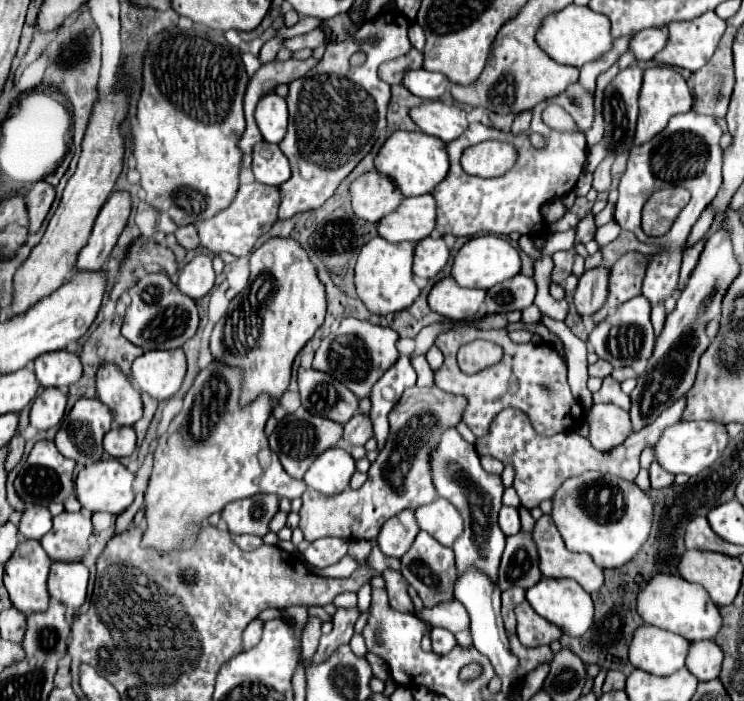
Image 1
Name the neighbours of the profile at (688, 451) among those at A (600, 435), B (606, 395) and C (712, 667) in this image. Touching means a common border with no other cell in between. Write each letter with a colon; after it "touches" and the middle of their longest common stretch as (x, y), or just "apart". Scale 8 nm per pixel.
A: apart
B: apart
C: apart

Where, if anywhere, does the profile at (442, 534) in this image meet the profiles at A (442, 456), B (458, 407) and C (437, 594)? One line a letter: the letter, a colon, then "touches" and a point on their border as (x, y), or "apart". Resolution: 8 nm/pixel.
A: touches (458, 512)
B: touches (426, 503)
C: touches (436, 539)

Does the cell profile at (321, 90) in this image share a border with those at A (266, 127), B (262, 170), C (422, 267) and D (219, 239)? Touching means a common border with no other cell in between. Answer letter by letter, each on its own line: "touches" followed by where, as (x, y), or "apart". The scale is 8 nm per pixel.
A: touches (287, 121)
B: touches (288, 162)
C: apart
D: touches (280, 202)

